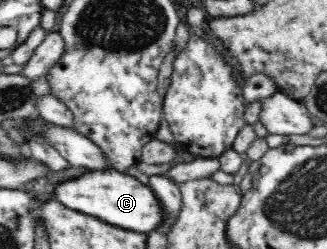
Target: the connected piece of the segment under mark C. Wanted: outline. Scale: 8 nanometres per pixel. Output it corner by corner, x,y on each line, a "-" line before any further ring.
114,168
104,172
86,171
86,176
62,184
58,188
58,200
72,210
98,216
104,222
129,231
149,233
167,224
164,205
154,190
128,172
121,173

